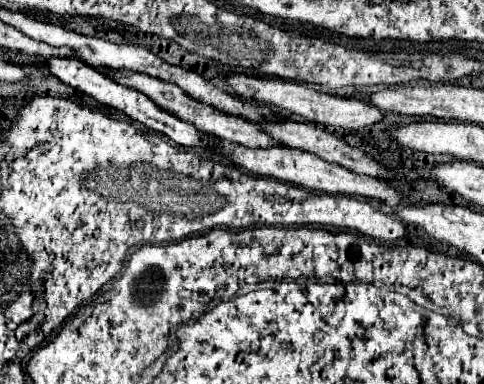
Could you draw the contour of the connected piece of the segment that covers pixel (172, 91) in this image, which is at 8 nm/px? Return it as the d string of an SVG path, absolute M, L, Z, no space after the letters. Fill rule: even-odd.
M103 68L103 74L121 82L123 86L131 86L135 90L141 90L147 98L153 98L153 102L157 102L157 106L161 106L163 110L169 110L169 114L177 114L177 118L185 118L185 122L193 122L195 126L201 126L201 130L205 132L211 132L223 140L229 140L229 142L237 142L241 146L249 146L249 148L267 148L267 146L275 146L277 142L271 140L267 134L263 134L261 130L257 130L257 126L245 122L243 118L239 116L231 116L227 112L221 112L213 106L207 106L203 102L197 102L193 98L189 98L179 86L175 84L169 84L169 82L163 82L159 78L151 78L147 74L139 74L139 72L125 72L125 70L113 70L113 68Z

